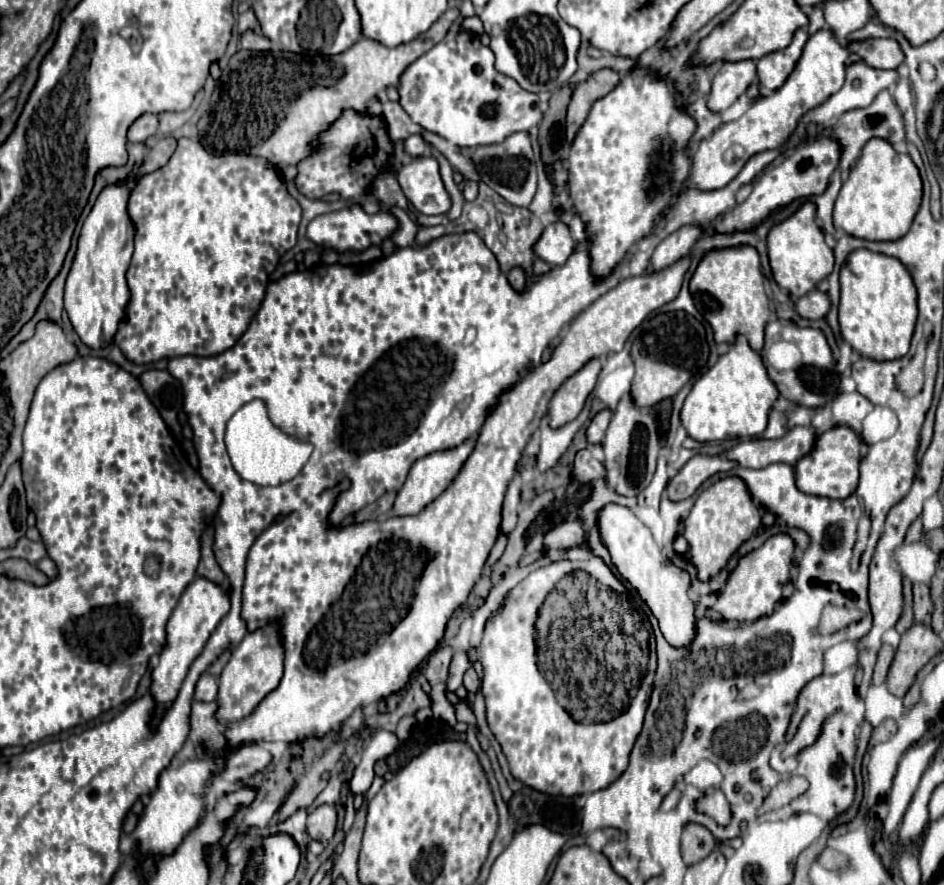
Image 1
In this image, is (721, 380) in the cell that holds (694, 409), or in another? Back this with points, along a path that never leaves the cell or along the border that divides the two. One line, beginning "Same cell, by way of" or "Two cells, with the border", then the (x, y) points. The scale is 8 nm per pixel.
Same cell, by way of (700, 411), (703, 392)

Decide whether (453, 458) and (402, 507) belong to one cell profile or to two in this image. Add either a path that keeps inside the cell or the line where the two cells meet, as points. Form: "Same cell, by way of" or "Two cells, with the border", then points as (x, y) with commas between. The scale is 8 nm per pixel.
Same cell, by way of (420, 490), (408, 507)

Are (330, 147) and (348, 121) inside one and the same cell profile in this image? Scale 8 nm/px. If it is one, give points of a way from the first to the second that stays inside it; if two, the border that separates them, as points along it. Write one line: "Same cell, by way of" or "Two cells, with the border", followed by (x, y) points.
Same cell, by way of (344, 136)

